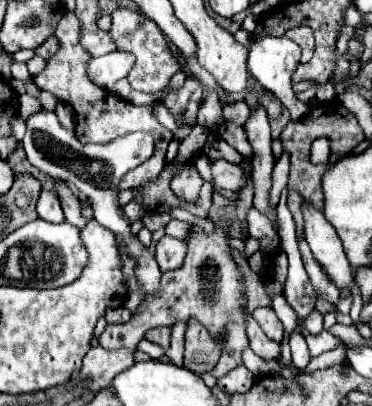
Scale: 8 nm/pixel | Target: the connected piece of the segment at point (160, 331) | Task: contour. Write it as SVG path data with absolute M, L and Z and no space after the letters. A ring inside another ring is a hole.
M156 327L156 329L150 329L146 333L146 339L152 341L152 343L158 343L160 347L168 349L170 347L170 327Z

